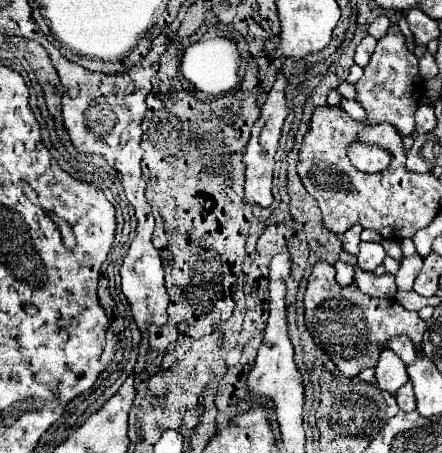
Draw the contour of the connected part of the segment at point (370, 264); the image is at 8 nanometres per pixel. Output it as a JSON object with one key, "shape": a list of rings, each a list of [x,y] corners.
{"shape":[[[361,242],[359,254],[357,254],[359,268],[373,272],[377,266],[383,264],[383,258],[385,258],[385,250],[379,242]]]}

